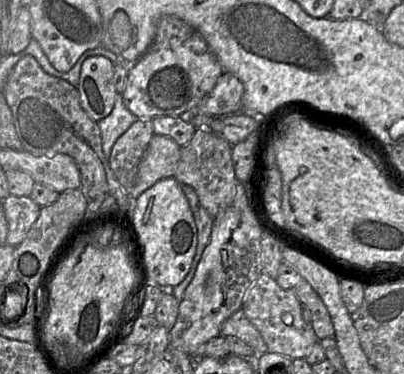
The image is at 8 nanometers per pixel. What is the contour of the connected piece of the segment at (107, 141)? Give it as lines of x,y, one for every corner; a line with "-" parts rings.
117,92
112,112
98,122
101,132
102,151
107,159
116,140
137,120
138,118
126,108
122,94

